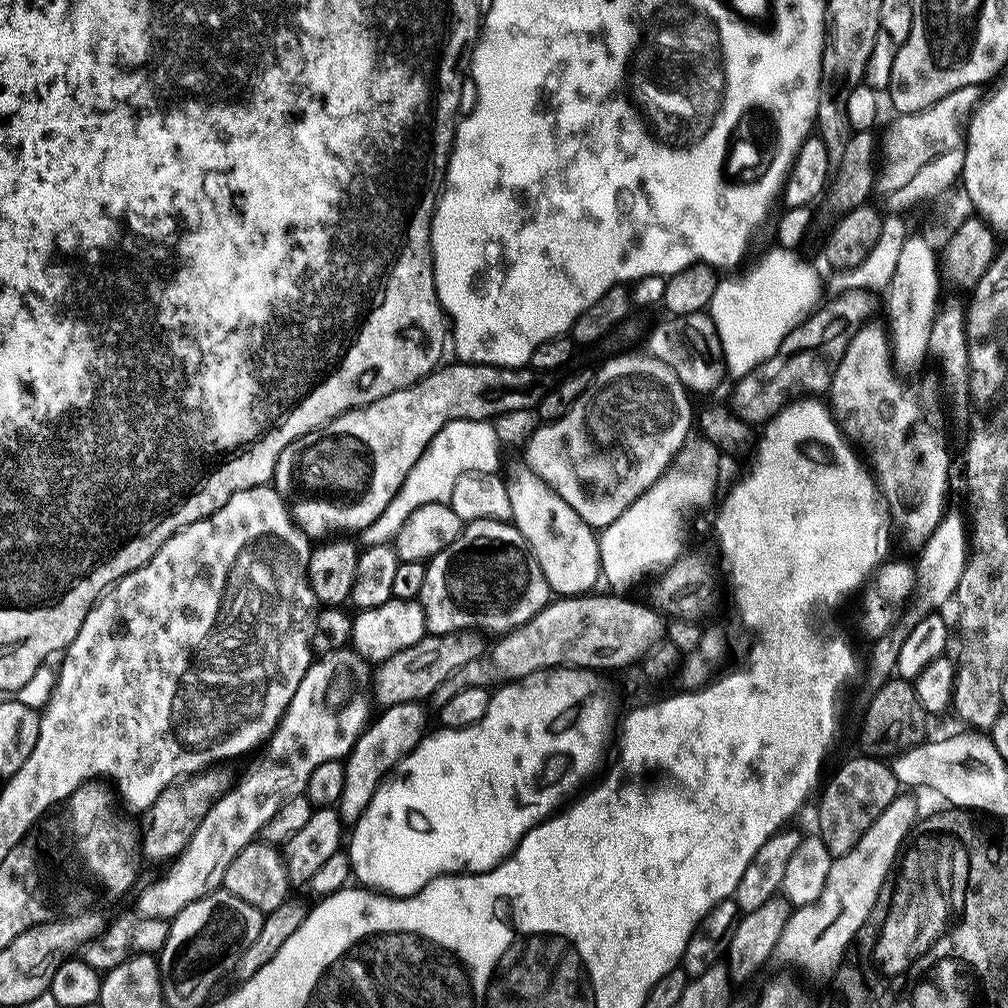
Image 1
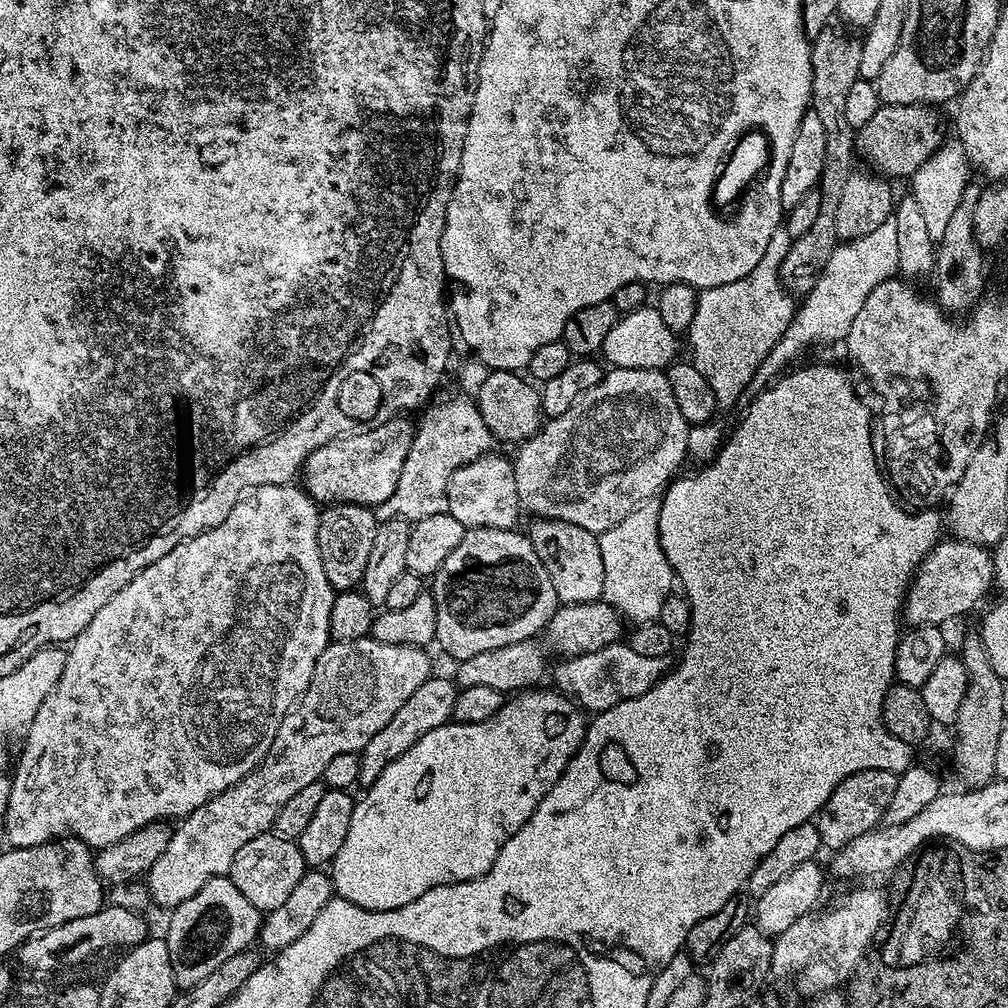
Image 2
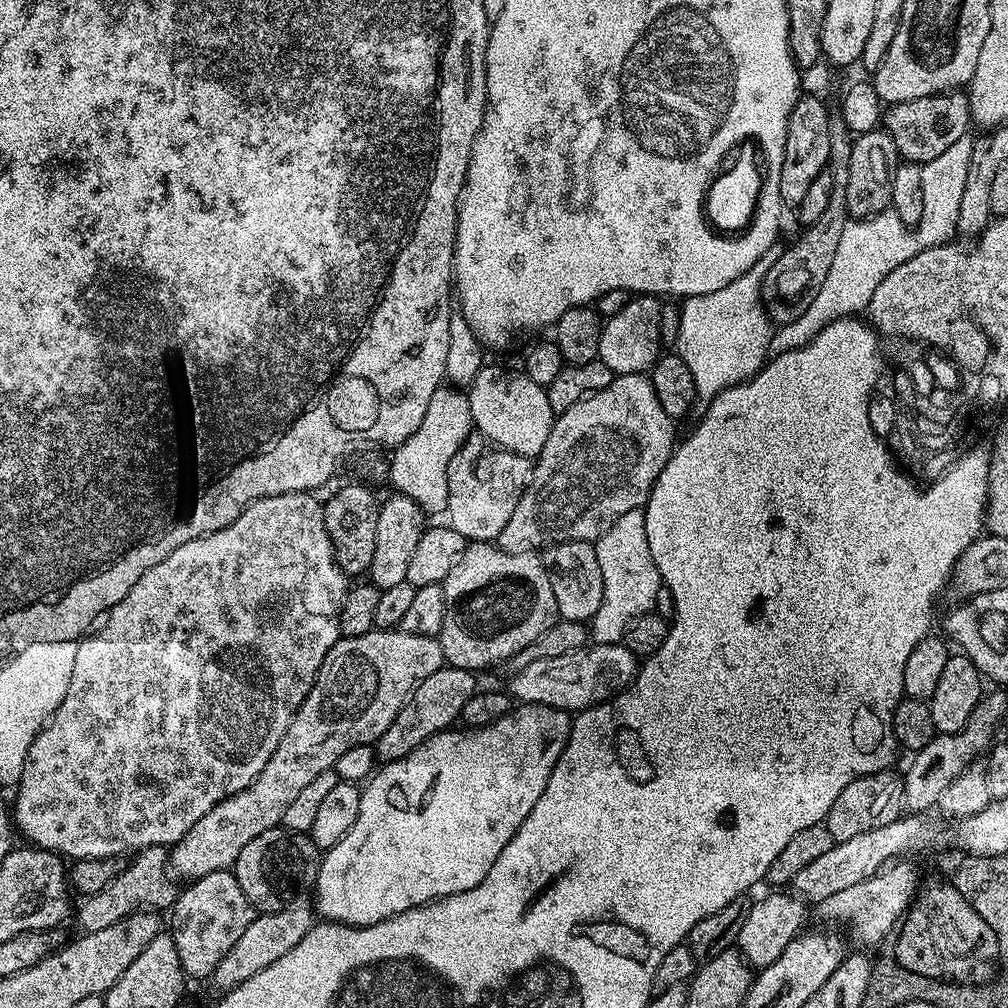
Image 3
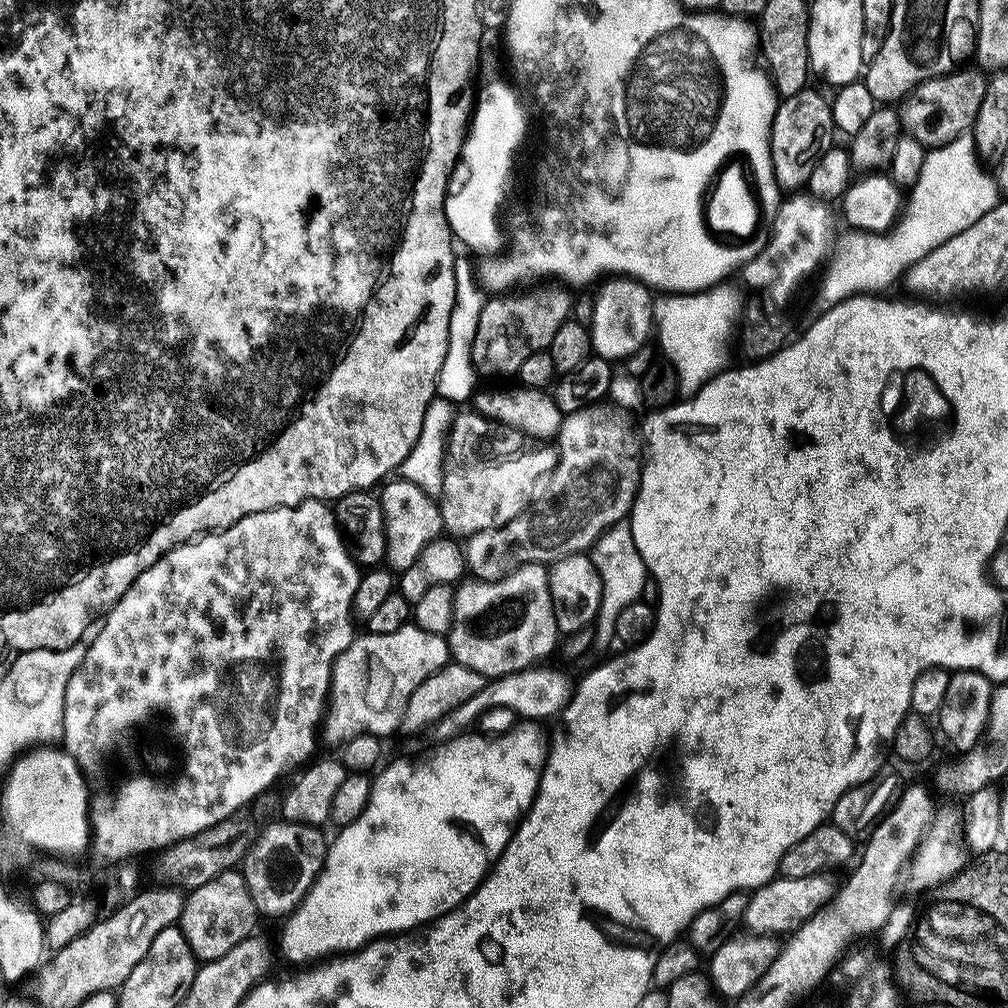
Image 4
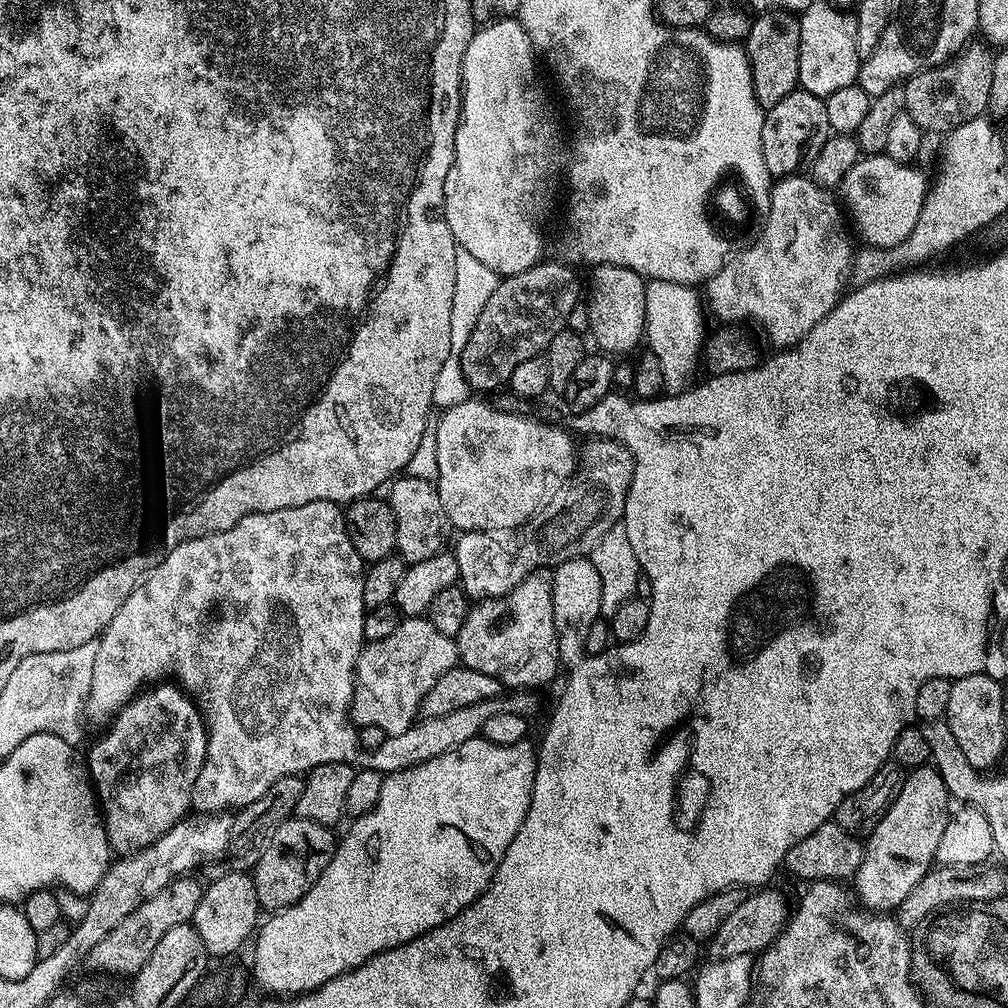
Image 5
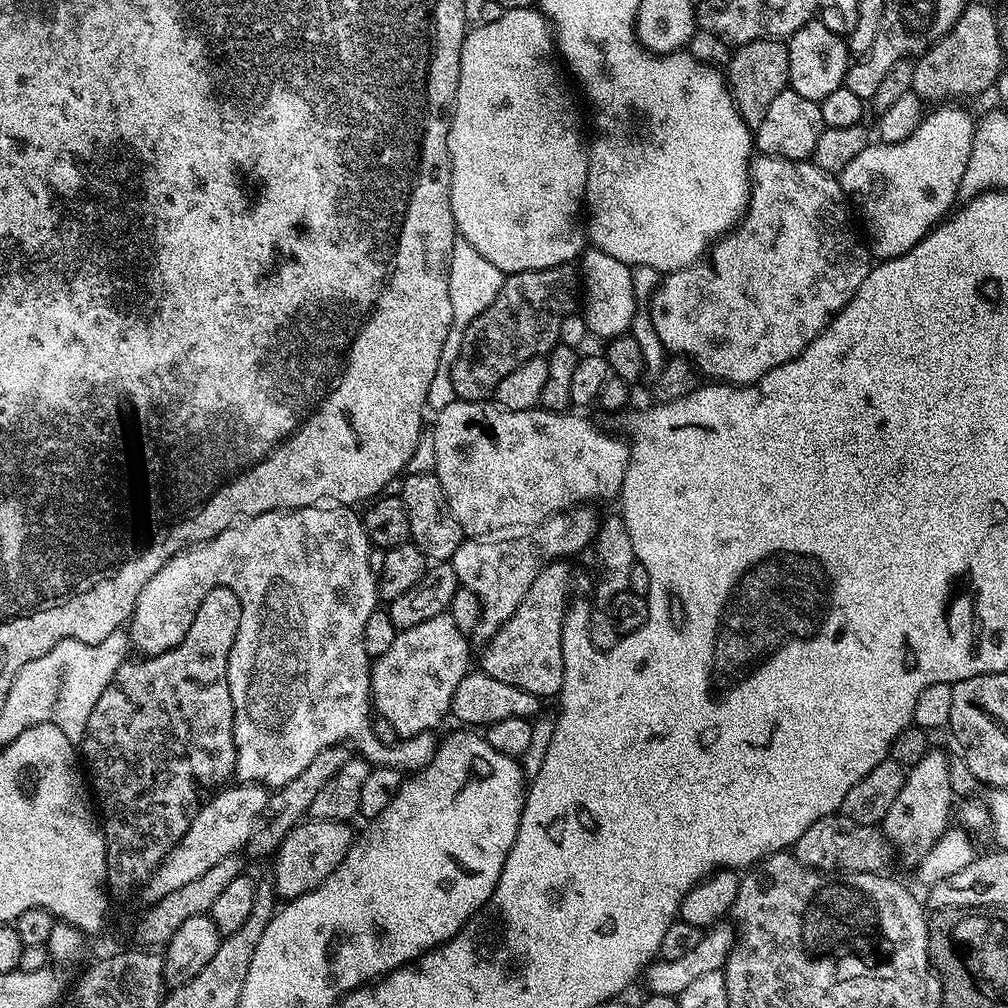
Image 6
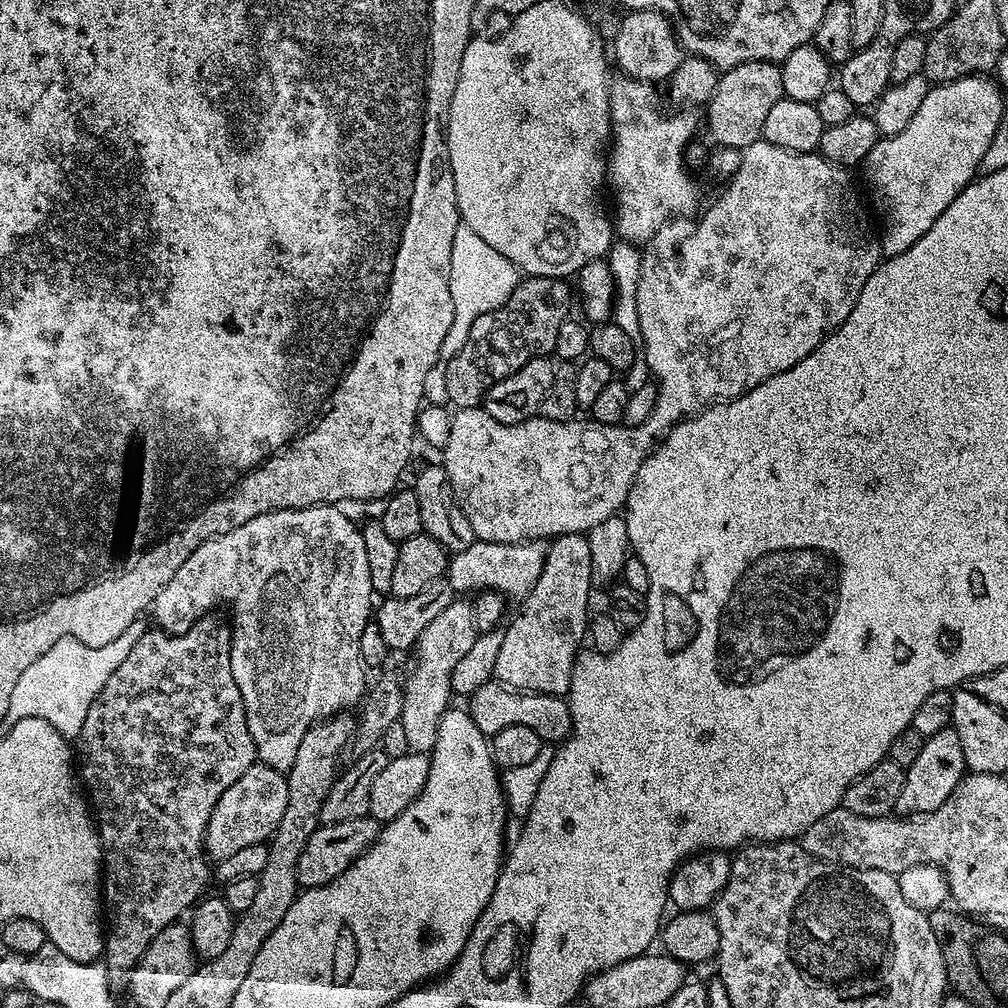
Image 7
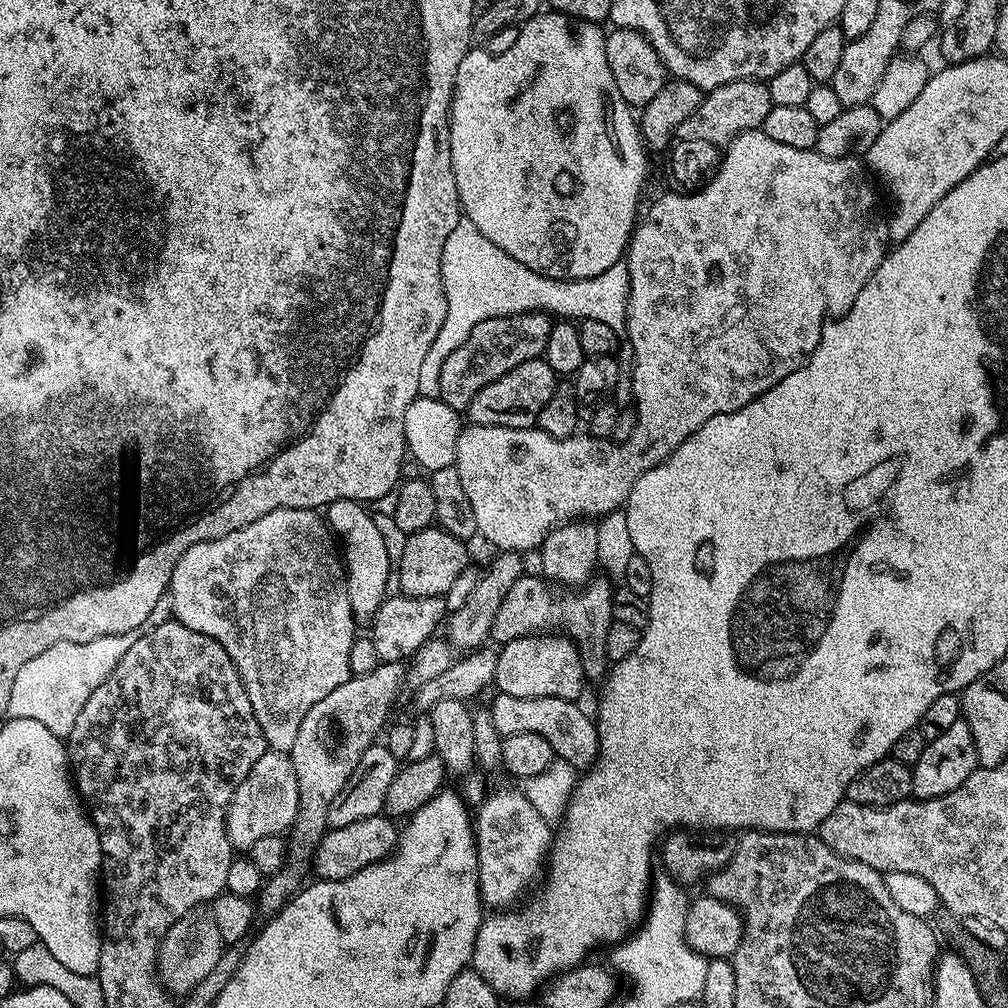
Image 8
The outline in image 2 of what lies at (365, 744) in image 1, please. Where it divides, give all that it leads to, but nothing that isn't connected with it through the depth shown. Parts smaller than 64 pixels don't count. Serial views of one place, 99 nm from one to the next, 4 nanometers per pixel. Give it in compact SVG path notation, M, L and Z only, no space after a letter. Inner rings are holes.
M439 674L422 682L422 686L418 686L418 690L414 690L414 694L410 694L410 698L402 702L402 710L398 710L398 714L394 714L394 718L390 718L390 722L386 722L386 726L382 726L382 730L378 730L378 734L374 734L374 738L370 738L370 742L366 742L366 746L360 749L359 783L364 786L372 784L378 774L382 774L382 770L386 770L386 766L394 762L394 758L406 754L406 750L410 750L410 746L414 746L414 742L418 742L422 734L438 730L438 726L449 723L457 691L458 688L451 679L443 680Z

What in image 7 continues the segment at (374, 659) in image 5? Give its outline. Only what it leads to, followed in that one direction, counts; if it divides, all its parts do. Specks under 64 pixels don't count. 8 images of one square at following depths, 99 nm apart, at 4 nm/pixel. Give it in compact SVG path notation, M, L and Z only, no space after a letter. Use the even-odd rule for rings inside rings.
M464 598L453 599L452 604L446 606L446 610L442 610L442 614L438 614L438 618L426 626L426 630L422 630L414 649L416 665L412 673L402 680L404 697L399 722L406 732L406 742L411 751L431 753L438 738L438 722L450 707L448 699L454 696L451 686L454 666L469 653L477 637L474 610Z

